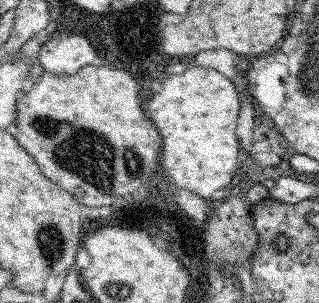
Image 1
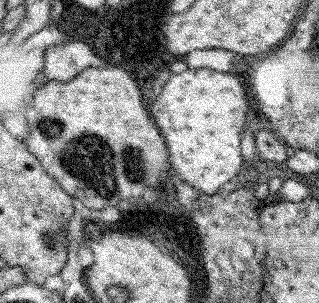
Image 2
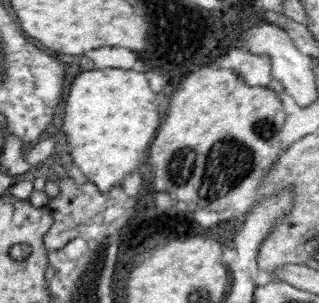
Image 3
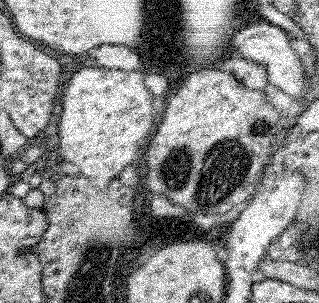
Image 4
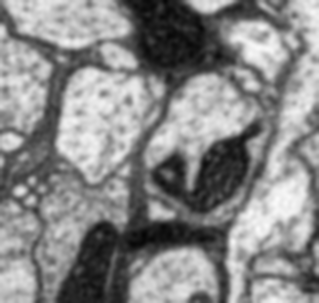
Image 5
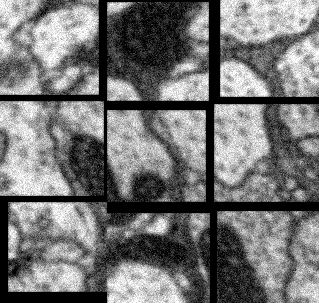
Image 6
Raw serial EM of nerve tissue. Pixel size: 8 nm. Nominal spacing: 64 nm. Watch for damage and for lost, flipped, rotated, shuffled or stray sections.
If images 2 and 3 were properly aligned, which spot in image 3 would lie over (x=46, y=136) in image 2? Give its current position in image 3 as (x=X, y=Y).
(x=272, y=136)

